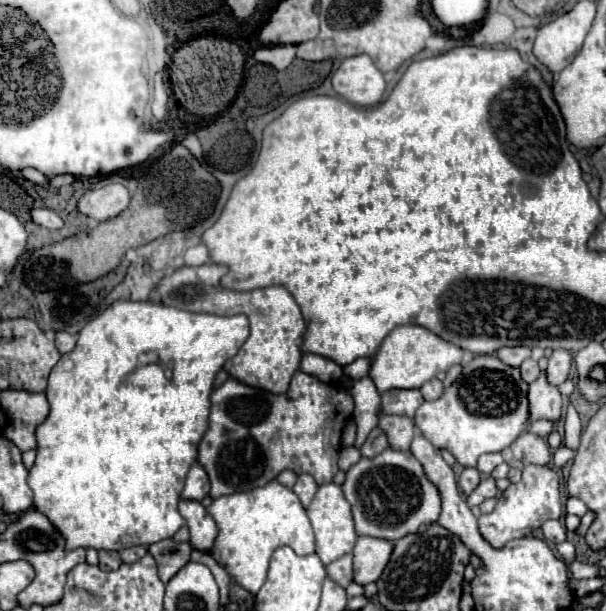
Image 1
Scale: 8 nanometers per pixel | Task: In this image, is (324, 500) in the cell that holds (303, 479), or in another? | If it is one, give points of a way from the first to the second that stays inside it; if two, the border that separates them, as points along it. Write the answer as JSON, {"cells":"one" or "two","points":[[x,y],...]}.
{"cells":"two","points":[[307,509],[307,507],[310,505],[310,502],[314,499],[314,496],[318,491],[319,485]]}

